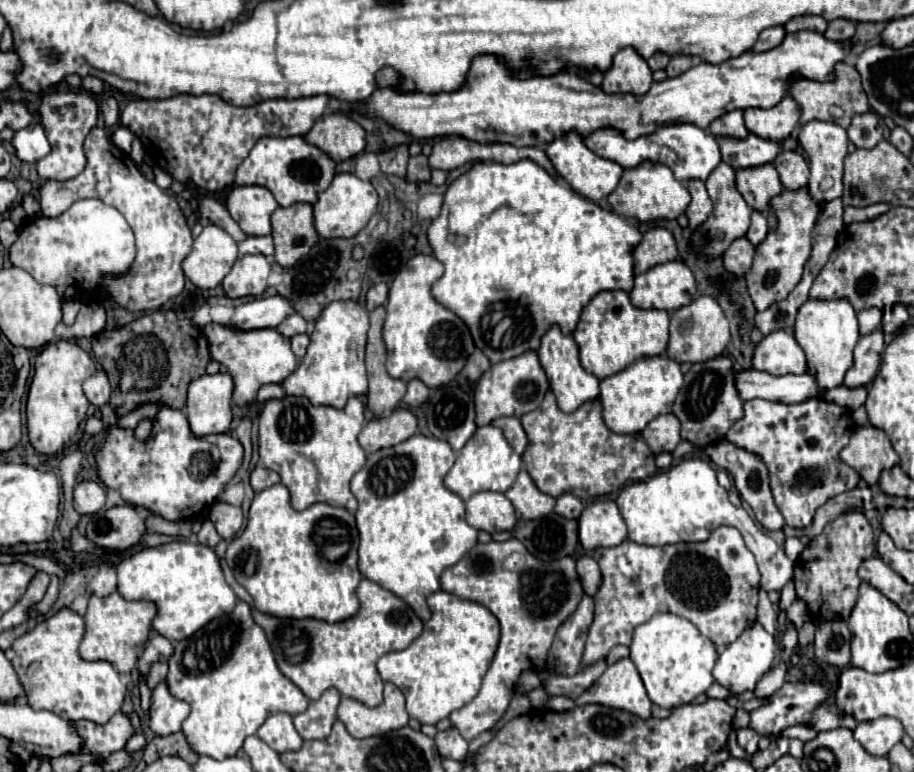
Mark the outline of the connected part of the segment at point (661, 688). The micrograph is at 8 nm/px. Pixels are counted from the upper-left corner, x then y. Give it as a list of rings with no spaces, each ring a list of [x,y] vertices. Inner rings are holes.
[[[654,614],[650,622],[638,626],[630,644],[630,660],[640,672],[640,678],[654,704],[676,708],[704,694],[712,684],[712,668],[718,658],[714,644],[702,638],[698,628],[676,614]]]

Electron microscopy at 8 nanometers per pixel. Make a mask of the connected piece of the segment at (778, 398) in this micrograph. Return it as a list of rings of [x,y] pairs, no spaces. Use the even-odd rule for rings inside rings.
[[[750,368],[736,372],[736,378],[738,378],[738,394],[742,394],[742,400],[762,398],[772,402],[796,404],[822,394],[822,390],[816,386],[814,376],[810,374],[772,376],[768,372]]]

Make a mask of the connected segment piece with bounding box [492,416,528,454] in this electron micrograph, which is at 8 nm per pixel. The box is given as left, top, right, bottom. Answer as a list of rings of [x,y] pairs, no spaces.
[[[514,416],[496,418],[492,424],[498,426],[498,428],[504,432],[506,440],[510,442],[510,446],[512,446],[518,454],[522,454],[522,452],[526,450],[528,440],[526,440],[526,432],[524,432],[524,428],[522,428],[522,424],[520,424],[518,418],[514,418]]]

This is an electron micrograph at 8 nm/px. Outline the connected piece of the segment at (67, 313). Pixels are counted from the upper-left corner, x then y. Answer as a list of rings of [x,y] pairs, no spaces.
[[[66,300],[62,304],[62,312],[64,312],[64,324],[66,326],[72,326],[76,316],[78,316],[78,310],[80,310],[80,302],[78,300]]]

